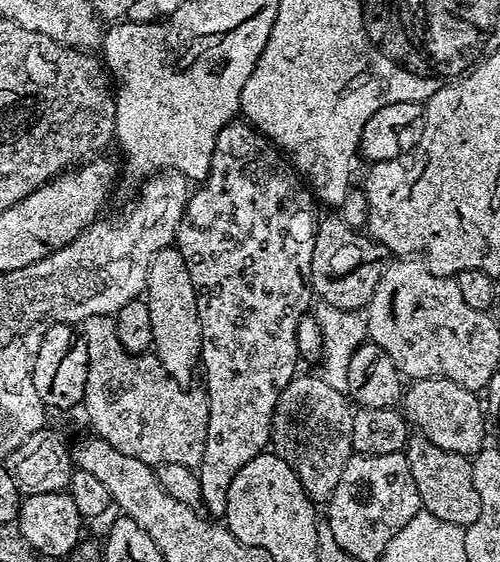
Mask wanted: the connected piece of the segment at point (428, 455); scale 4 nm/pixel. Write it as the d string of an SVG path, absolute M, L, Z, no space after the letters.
M419 436L409 437L406 453L410 476L414 476L414 484L418 487L420 505L427 513L438 516L438 520L446 520L446 524L465 528L478 520L482 500L478 496L478 488L474 488L471 461L465 455L446 452L446 448L438 448L438 444L430 444L430 440Z

